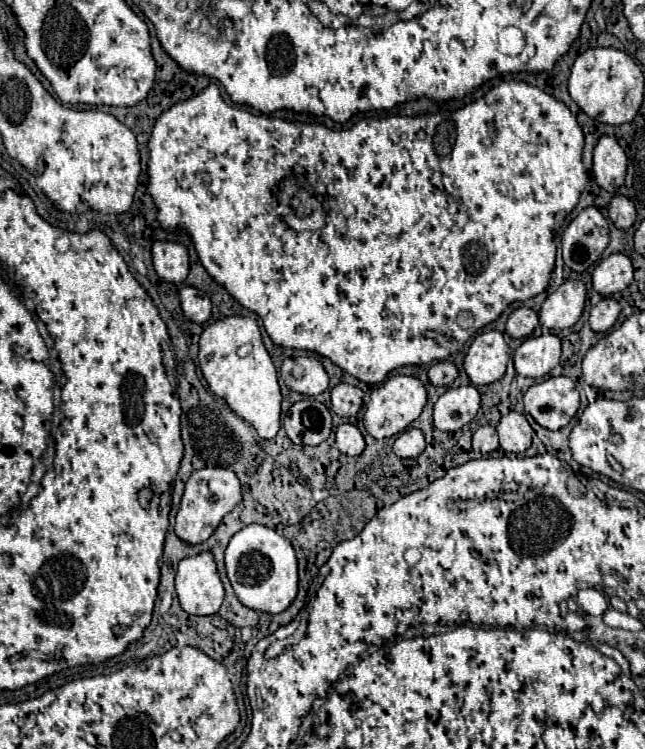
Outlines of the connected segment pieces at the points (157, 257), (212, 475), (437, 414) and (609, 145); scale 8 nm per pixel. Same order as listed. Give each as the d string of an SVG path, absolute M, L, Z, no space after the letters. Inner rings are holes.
M161 243L153 245L153 267L155 273L167 283L183 283L189 273L187 249L181 243Z
M207 467L201 471L195 471L189 481L185 483L185 493L181 499L181 507L177 511L175 519L175 535L189 543L189 545L201 545L207 541L213 531L219 527L221 519L241 501L241 485L233 471L221 469L221 467Z
M461 385L445 391L435 403L433 419L439 431L459 431L479 411L481 395L473 385Z
M603 135L595 147L593 155L593 177L595 183L609 191L617 193L617 189L625 183L627 173L627 155L617 143L615 137Z

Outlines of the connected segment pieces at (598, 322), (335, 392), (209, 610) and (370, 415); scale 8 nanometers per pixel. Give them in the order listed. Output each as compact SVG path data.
M603 297L593 309L591 309L591 317L589 317L589 327L595 333L605 333L609 331L617 317L621 313L621 305L613 299L613 297Z
M339 383L331 389L331 405L333 413L337 413L339 417L353 417L363 405L363 391L359 387Z
M209 551L179 563L175 591L183 611L189 615L213 615L219 611L225 591Z
M407 375L389 377L383 385L379 385L371 393L371 401L365 409L363 425L365 425L367 433L373 435L375 439L385 439L385 437L397 435L403 429L407 429L421 415L421 409L425 407L425 403L427 403L427 391L417 377L407 377Z

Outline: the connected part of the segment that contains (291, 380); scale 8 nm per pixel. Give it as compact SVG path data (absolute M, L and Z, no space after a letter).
M315 357L285 359L281 365L281 377L291 391L301 395L319 395L329 387L329 375Z

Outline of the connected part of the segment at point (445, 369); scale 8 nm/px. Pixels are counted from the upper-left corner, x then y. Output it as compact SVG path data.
M437 361L431 365L431 369L427 371L431 385L439 385L439 387L447 387L457 379L457 367L449 361Z

